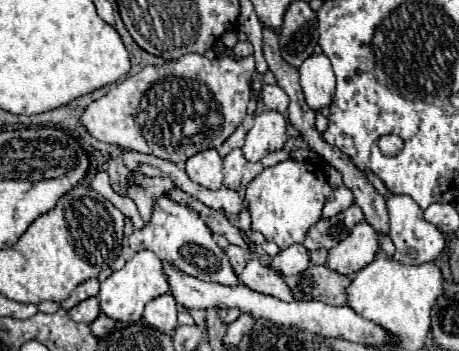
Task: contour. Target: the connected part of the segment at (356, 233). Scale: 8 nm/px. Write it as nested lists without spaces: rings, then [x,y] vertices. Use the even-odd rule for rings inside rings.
[[[362,222],[356,224],[348,238],[344,238],[338,246],[330,250],[326,264],[334,272],[350,276],[360,268],[368,266],[376,258],[378,250],[380,246],[376,230],[368,222]]]

